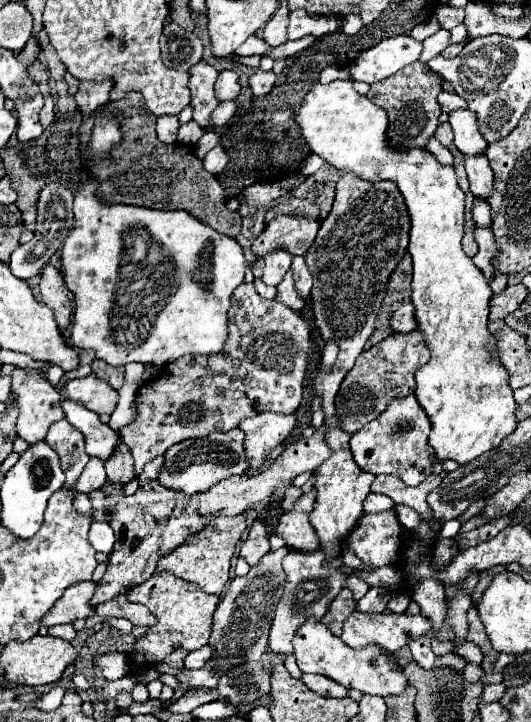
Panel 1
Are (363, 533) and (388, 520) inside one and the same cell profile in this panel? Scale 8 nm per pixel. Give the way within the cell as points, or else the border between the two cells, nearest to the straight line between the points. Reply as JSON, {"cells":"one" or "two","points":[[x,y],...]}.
{"cells":"one","points":[[364,526],[380,518]]}

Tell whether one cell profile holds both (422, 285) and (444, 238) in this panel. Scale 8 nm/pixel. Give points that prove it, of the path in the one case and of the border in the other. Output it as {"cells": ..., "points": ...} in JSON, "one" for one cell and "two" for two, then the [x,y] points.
{"cells":"one","points":[[437,263]]}

